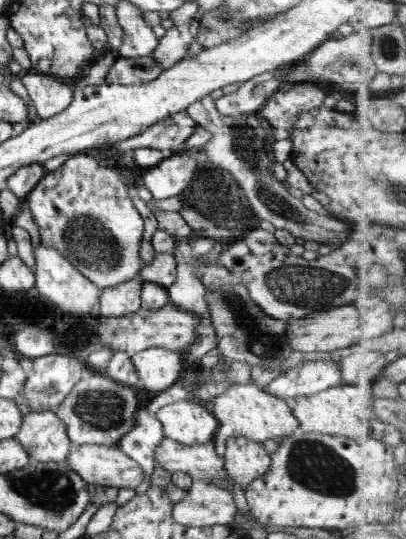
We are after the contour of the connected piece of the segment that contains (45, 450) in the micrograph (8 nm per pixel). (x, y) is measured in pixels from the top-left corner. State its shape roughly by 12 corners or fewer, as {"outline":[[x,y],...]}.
{"outline":[[54,412],[23,415],[16,439],[32,459],[66,462],[72,442]]}

